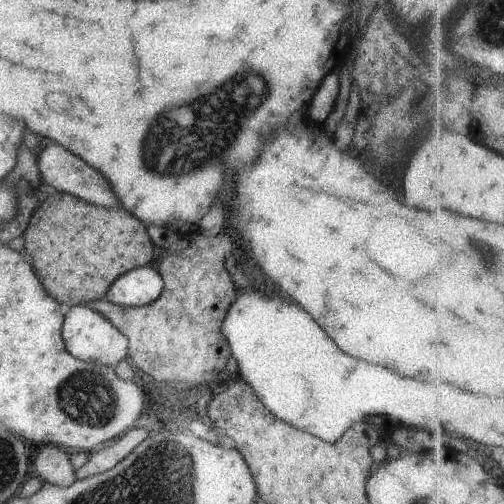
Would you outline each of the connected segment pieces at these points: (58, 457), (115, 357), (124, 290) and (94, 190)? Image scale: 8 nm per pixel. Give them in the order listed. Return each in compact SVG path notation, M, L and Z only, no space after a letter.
M47 444L37 452L37 458L33 460L33 470L42 483L59 487L70 486L77 479L69 453L53 444Z
M85 304L73 305L65 314L60 336L67 353L79 361L116 365L126 357L127 340L101 314L86 308Z
M144 265L121 274L111 282L104 300L125 307L141 307L154 302L163 291L158 272Z
M49 144L45 148L41 146L41 150L36 152L41 181L50 190L54 189L58 193L69 194L84 202L93 202L95 206L113 206L115 196L111 194L107 180L97 170L91 170L91 166L87 166L81 158L69 154L67 150L63 150L63 146L57 146L57 144Z

